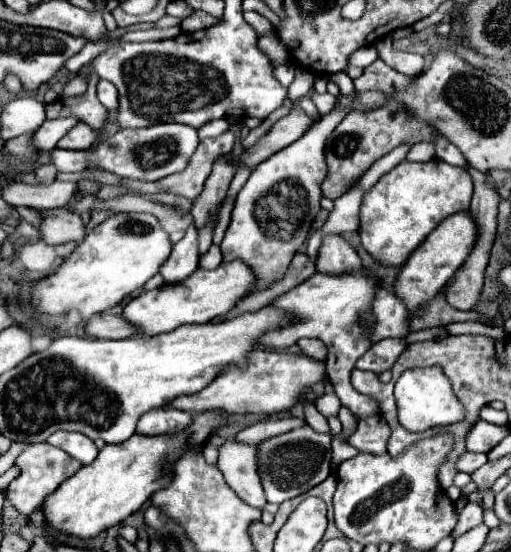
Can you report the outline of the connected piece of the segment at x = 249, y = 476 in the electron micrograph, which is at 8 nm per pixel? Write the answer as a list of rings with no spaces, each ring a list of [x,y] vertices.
[[[227,440],[219,448],[217,468],[221,470],[225,482],[235,494],[249,506],[259,510],[265,508],[267,500],[263,494],[259,470],[257,470],[257,444],[243,444],[237,440]]]

